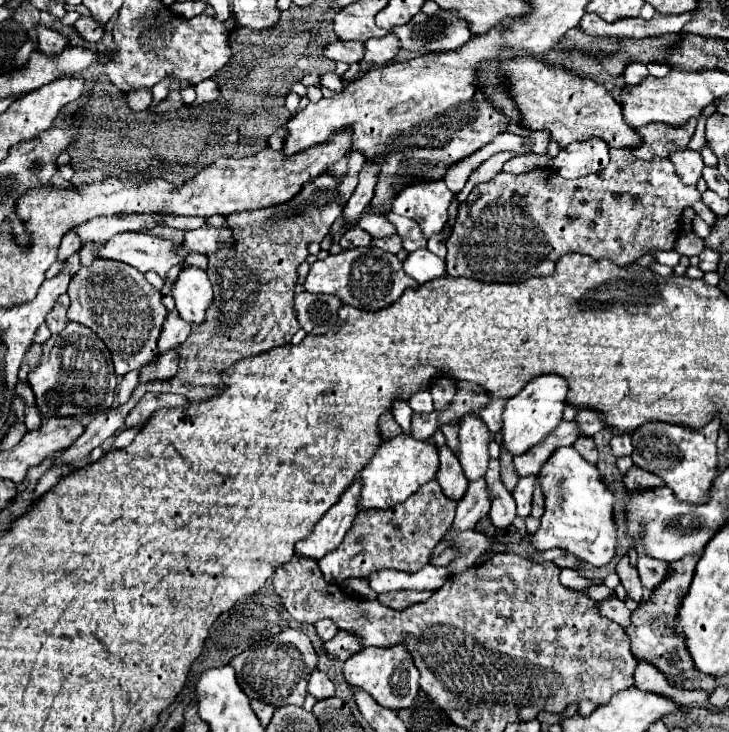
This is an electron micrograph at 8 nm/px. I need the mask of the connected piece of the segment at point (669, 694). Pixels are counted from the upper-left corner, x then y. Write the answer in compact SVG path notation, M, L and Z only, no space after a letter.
M638 660L638 666L634 670L634 688L666 696L666 698L674 700L676 704L692 704L692 702L706 702L708 700L708 694L698 696L696 690L686 692L686 690L678 690L678 688L670 686L666 676L658 668L654 668L654 664L650 664L646 660Z

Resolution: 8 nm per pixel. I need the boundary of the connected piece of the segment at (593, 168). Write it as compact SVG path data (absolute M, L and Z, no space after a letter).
M590 138L580 144L572 144L560 150L552 160L552 168L564 178L582 178L600 172L608 164L608 146L600 138Z

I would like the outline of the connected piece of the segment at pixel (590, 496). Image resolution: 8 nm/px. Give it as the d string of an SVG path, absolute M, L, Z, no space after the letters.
M572 446L556 450L538 474L544 492L544 516L540 528L530 536L536 550L562 548L576 558L600 568L616 556L614 496L604 484L596 466L586 462Z

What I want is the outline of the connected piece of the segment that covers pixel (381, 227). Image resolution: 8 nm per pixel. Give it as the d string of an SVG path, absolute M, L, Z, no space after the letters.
M376 214L364 216L364 218L358 220L358 226L362 230L366 230L368 234L372 234L374 238L388 238L388 236L396 234L394 224L390 224L386 216L376 216Z

